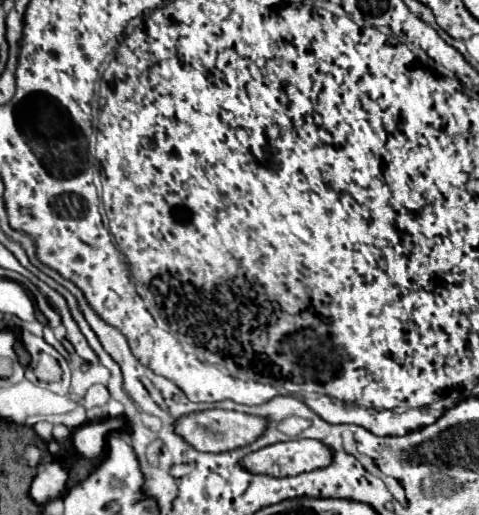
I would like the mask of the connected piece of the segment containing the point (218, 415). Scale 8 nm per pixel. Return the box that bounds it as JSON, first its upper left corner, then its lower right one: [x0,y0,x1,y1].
[177,409,269,453]

